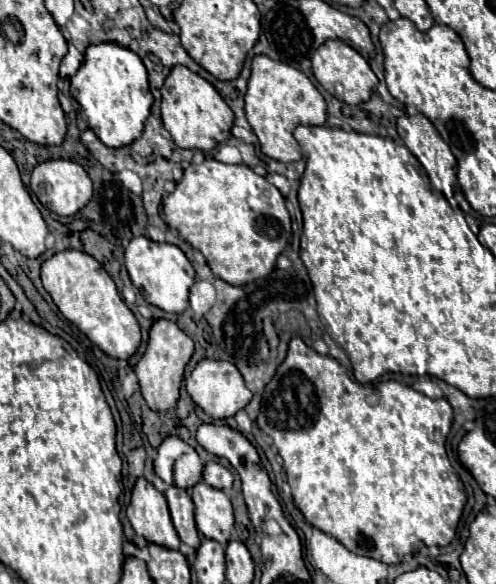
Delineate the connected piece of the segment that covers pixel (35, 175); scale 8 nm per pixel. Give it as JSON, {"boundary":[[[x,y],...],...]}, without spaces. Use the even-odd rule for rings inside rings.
{"boundary":[[[50,159],[50,161],[38,163],[32,171],[30,189],[36,193],[38,201],[46,209],[50,209],[58,215],[74,215],[92,197],[92,181],[88,177],[88,173],[84,171],[84,167],[74,161],[64,161],[64,159]]]}

